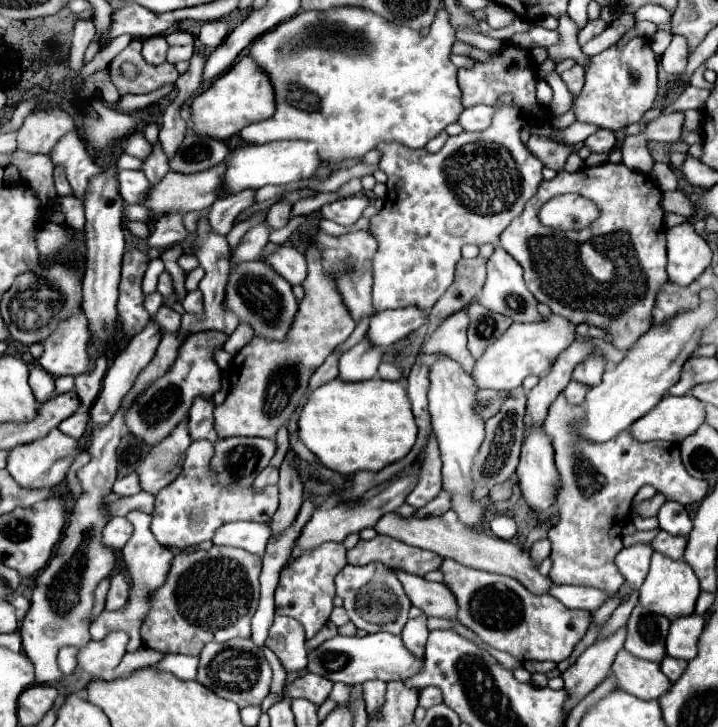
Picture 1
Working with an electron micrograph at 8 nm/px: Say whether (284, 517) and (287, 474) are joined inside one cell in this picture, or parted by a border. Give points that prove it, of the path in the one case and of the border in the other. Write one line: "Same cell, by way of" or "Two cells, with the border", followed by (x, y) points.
Same cell, by way of (286, 496)

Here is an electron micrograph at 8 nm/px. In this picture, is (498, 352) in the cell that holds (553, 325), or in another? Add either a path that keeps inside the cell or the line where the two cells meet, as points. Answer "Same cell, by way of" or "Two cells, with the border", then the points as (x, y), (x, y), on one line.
Same cell, by way of (526, 346)

